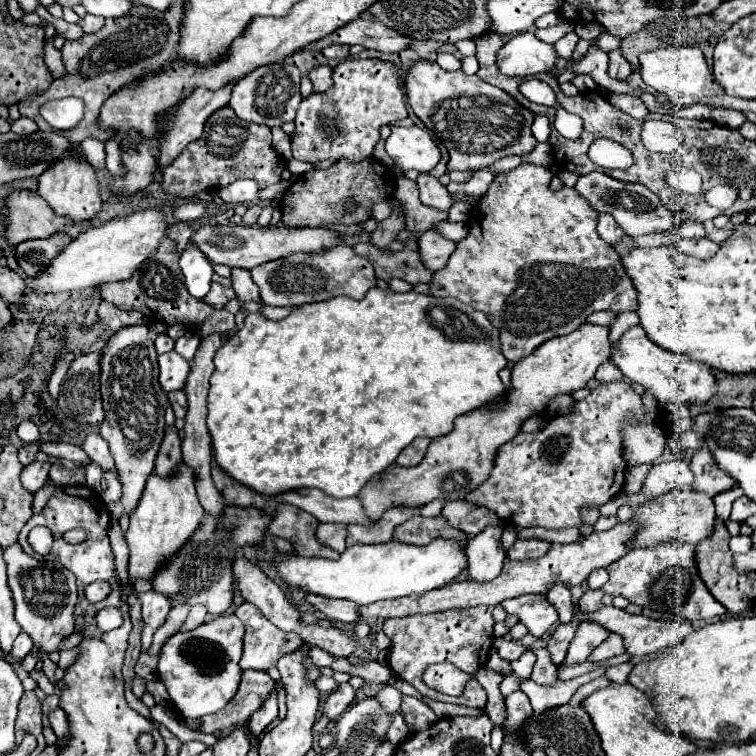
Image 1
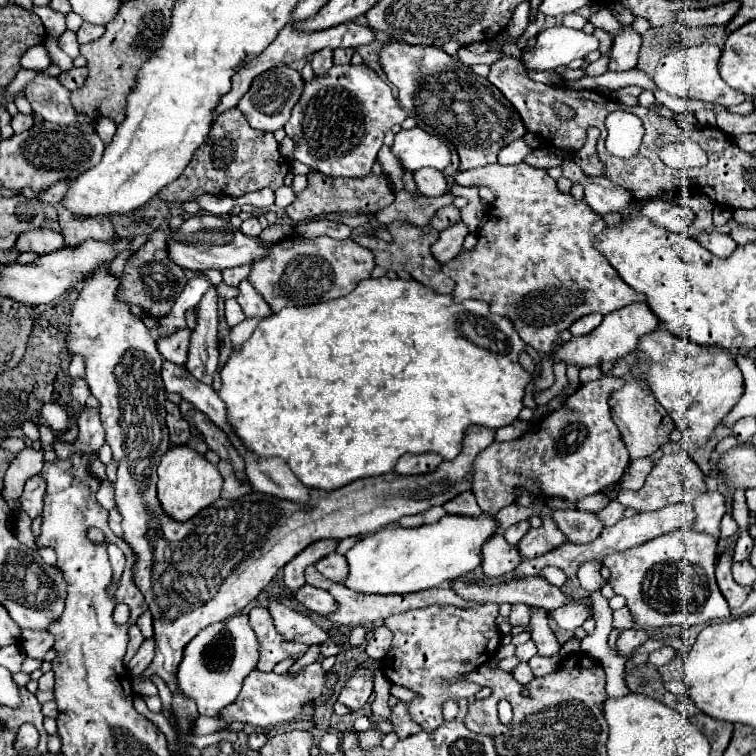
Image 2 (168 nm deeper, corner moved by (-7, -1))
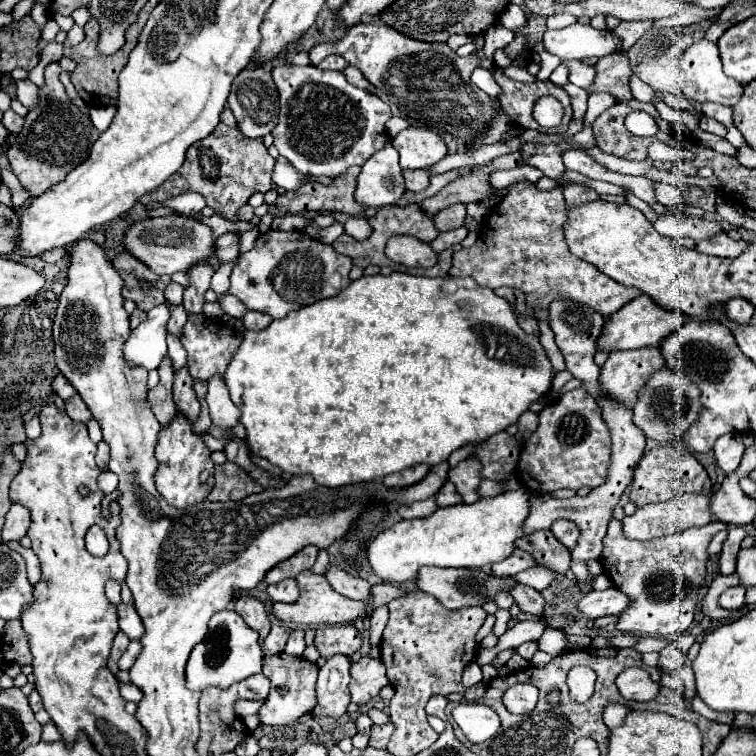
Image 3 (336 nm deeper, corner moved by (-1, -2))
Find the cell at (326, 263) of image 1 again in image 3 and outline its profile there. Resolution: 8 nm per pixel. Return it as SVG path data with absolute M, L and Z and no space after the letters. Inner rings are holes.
M269 229L255 239L251 251L237 259L227 293L235 295L249 311L261 311L273 319L281 319L289 311L339 295L345 285L349 285L351 267L353 263L349 257L337 253L331 245L311 239L303 231ZM275 293L281 301L275 301Z

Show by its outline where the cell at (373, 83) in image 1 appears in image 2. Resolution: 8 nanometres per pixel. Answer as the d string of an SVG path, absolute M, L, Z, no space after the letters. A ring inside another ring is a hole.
M345 64L333 66L327 76L313 78L305 82L303 96L295 104L285 132L295 140L295 160L307 164L309 168L327 174L327 176L367 176L377 158L379 148L383 146L385 130L393 124L401 124L407 118L407 112L395 100L391 86L377 76L377 72L365 64Z

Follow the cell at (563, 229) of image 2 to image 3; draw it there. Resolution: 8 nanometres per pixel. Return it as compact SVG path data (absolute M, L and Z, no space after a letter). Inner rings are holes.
M515 183L509 193L491 209L477 243L469 249L453 253L453 267L449 275L471 275L481 287L513 287L527 295L531 309L549 307L555 299L571 299L585 303L609 317L623 305L641 295L635 287L625 287L587 261L569 253L563 237L563 223L567 221L567 205L563 189L539 191L533 183Z

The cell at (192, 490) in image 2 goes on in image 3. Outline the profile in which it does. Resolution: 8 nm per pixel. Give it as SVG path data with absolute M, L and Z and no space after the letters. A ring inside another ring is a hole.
M177 413L169 425L161 425L161 433L157 437L157 459L159 459L159 471L155 475L157 491L163 495L163 499L177 509L183 509L187 505L195 505L203 501L211 489L213 479L213 461L211 451L207 449L203 435L193 431L193 423L185 419L183 413Z

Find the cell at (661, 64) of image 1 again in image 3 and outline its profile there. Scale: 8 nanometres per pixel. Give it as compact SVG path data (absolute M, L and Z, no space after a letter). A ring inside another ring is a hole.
M701 39L701 41L693 43L681 57L663 61L655 71L648 69L646 77L647 79L643 79L643 77L639 78L653 89L667 91L667 93L681 93L683 97L699 101L699 103L713 101L713 103L719 103L719 105L733 107L741 99L741 93L743 93L741 83L733 81L731 77L727 77L723 73L717 43L707 41L707 39Z

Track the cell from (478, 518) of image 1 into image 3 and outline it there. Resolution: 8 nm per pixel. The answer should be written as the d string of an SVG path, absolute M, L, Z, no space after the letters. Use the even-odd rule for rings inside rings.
M445 481L443 489L439 489L439 493L437 493L435 499L437 499L439 507L449 507L449 505L461 503L461 495L457 493L457 489L455 489L455 485L451 481Z

